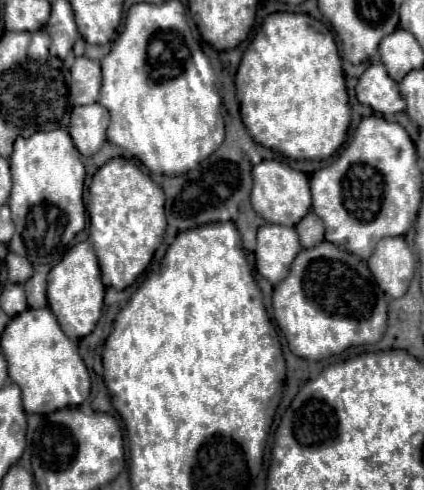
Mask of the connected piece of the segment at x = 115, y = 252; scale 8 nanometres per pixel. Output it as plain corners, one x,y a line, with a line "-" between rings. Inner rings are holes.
115,157
107,161
89,185
89,239
95,249
105,287
129,287
151,263
165,233
165,195
135,163

